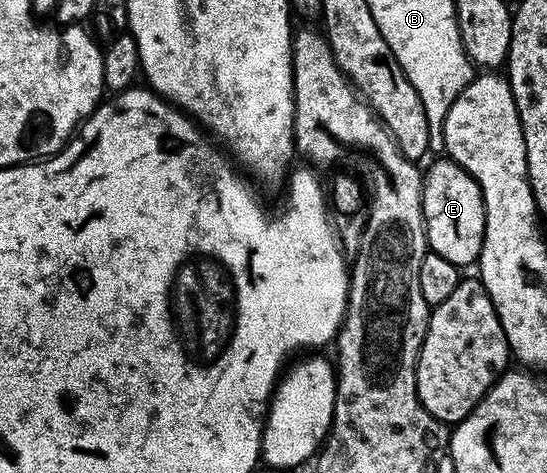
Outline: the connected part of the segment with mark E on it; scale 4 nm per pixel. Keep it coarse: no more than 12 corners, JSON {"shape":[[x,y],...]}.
{"shape":[[459,163],[425,168],[426,245],[459,269],[477,264],[486,210]]}

